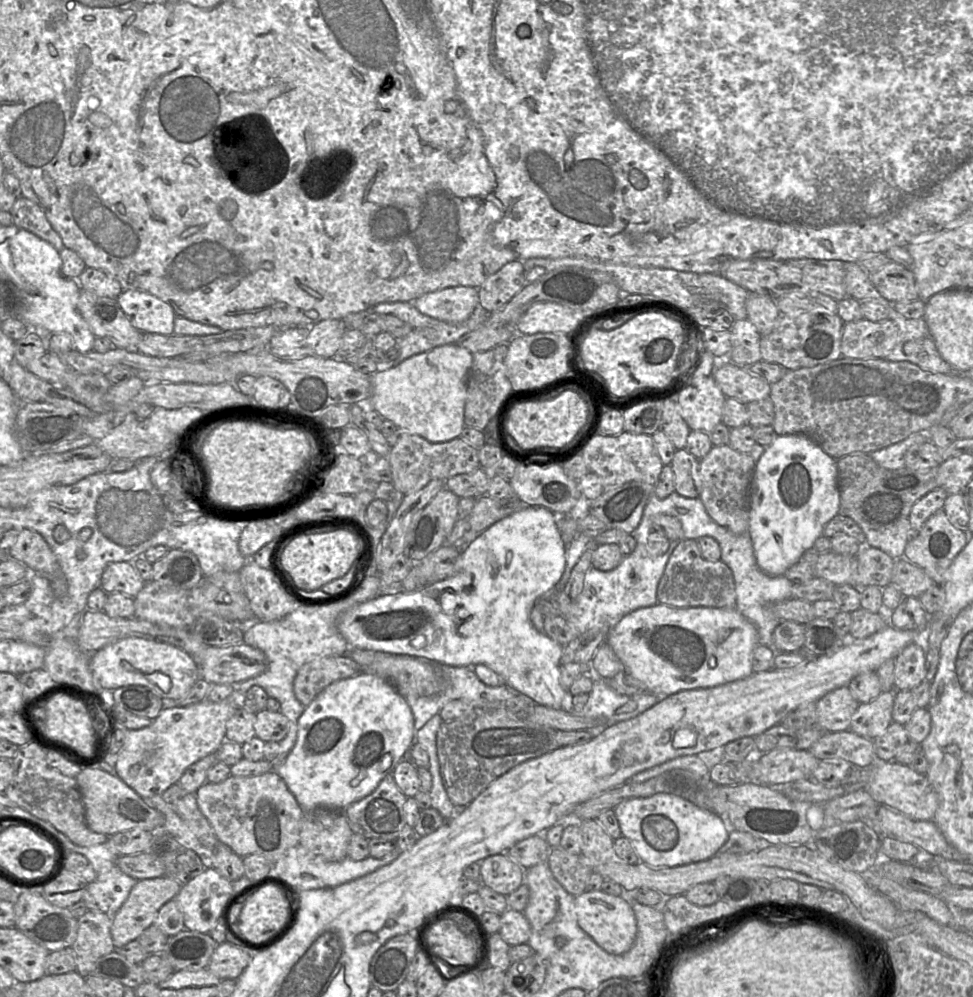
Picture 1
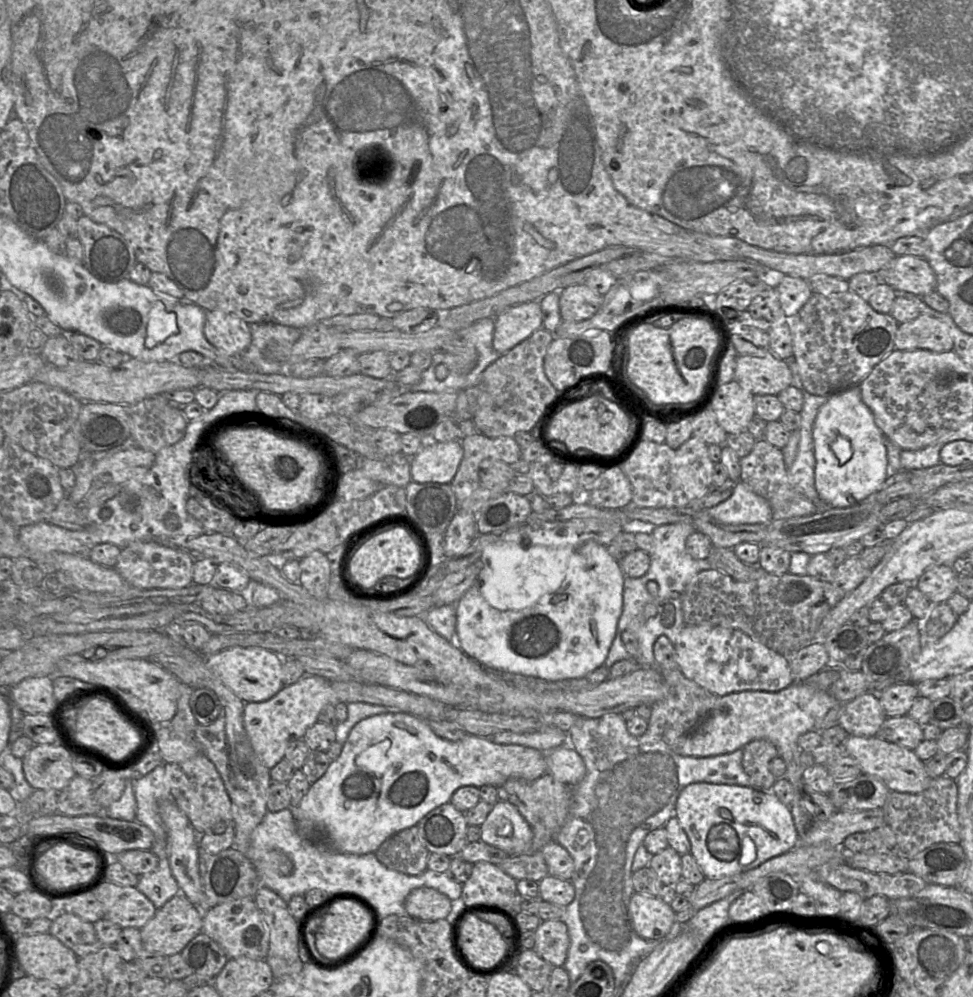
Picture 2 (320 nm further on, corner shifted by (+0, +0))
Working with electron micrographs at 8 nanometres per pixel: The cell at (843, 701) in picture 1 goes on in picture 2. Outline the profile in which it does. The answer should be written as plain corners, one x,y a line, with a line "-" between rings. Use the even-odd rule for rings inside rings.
869,692
840,705
837,724
849,736
871,737
877,735
886,718
878,694

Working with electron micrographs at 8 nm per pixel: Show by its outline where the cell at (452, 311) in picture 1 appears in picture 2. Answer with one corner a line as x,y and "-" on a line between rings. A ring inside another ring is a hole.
529,301
509,307
494,317
493,348
500,354
540,329
543,314
539,301

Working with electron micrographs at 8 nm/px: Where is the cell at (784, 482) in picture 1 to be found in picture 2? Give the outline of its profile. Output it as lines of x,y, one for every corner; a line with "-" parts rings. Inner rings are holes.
852,386
835,392
819,409
813,425
815,488
820,501
834,508
849,508
878,492
888,477
886,438
875,423
873,413
863,402
860,390

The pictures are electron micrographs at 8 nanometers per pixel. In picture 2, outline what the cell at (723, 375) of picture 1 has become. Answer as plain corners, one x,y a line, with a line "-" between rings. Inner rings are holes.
765,353
738,355
735,379
753,395
778,395
791,386
793,376
785,360

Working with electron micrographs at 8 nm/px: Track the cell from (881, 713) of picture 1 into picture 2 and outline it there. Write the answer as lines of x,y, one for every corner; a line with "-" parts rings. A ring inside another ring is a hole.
908,715
887,717
876,736
909,750
914,750
924,740
922,724

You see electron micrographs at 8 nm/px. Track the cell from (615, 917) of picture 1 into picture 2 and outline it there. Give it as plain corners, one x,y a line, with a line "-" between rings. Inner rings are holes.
634,893
629,914
635,932
645,940
666,939
675,929
676,913
659,897

